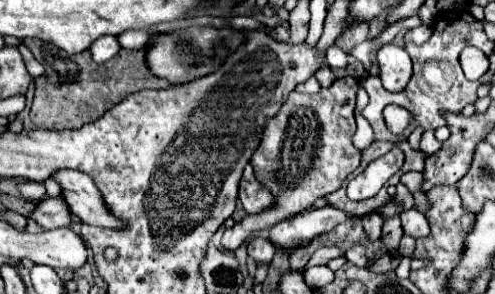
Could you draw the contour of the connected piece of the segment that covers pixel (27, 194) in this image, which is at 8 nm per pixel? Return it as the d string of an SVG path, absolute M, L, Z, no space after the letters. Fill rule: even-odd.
M19 181L17 189L25 201L43 201L47 195L45 185L37 181Z

